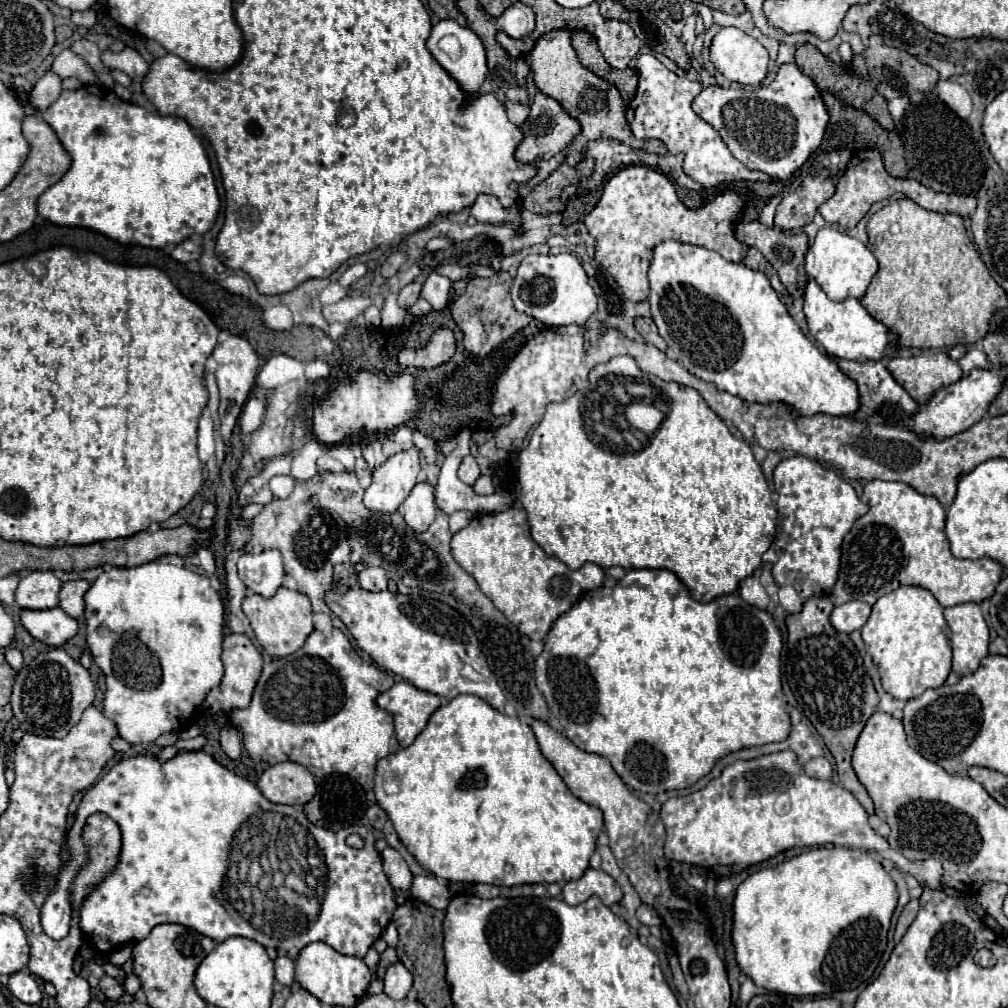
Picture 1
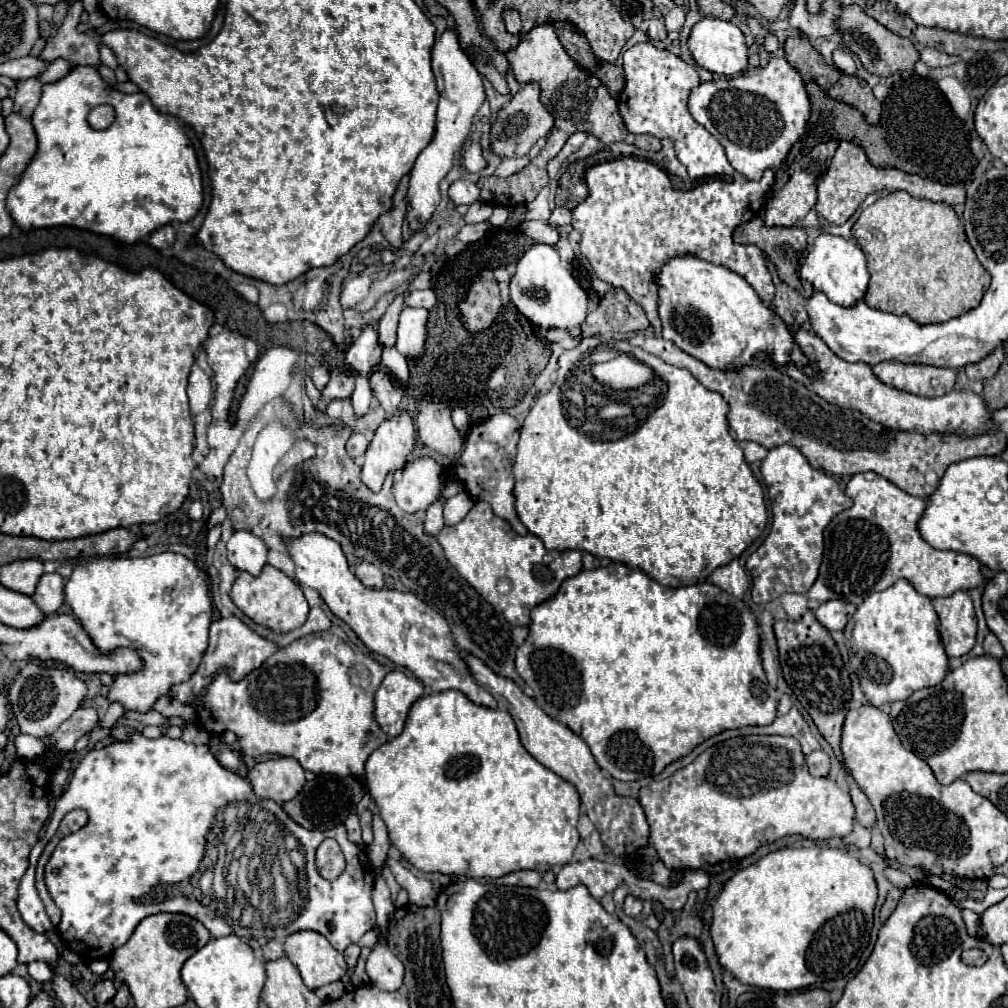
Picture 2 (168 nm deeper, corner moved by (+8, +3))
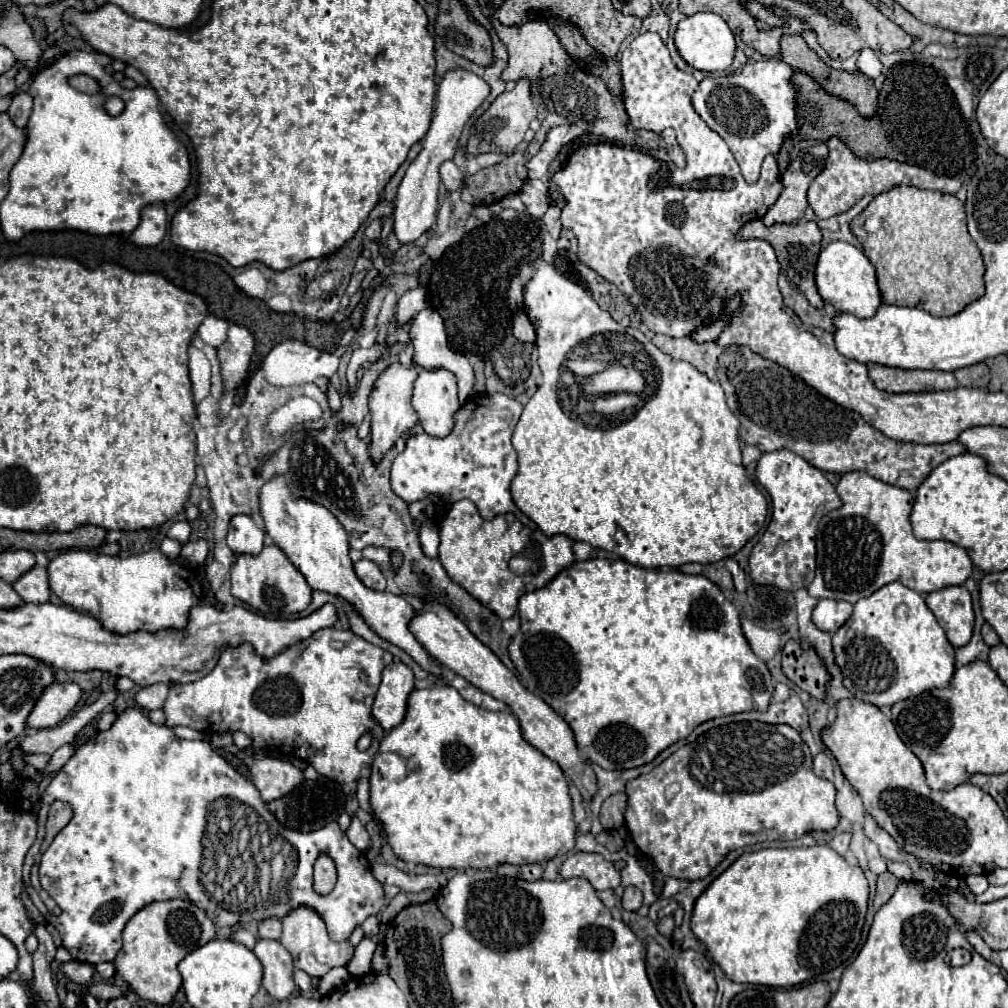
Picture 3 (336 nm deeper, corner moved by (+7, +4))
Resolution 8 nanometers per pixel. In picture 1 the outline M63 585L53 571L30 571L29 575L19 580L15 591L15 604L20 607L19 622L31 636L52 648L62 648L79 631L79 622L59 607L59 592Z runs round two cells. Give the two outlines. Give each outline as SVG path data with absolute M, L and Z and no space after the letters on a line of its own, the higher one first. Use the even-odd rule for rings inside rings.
M30 571L19 580L15 604L20 610L43 611L59 606L59 592L63 583L53 571Z
M59 606L43 611L20 610L19 622L31 636L52 648L62 648L79 631L79 622Z

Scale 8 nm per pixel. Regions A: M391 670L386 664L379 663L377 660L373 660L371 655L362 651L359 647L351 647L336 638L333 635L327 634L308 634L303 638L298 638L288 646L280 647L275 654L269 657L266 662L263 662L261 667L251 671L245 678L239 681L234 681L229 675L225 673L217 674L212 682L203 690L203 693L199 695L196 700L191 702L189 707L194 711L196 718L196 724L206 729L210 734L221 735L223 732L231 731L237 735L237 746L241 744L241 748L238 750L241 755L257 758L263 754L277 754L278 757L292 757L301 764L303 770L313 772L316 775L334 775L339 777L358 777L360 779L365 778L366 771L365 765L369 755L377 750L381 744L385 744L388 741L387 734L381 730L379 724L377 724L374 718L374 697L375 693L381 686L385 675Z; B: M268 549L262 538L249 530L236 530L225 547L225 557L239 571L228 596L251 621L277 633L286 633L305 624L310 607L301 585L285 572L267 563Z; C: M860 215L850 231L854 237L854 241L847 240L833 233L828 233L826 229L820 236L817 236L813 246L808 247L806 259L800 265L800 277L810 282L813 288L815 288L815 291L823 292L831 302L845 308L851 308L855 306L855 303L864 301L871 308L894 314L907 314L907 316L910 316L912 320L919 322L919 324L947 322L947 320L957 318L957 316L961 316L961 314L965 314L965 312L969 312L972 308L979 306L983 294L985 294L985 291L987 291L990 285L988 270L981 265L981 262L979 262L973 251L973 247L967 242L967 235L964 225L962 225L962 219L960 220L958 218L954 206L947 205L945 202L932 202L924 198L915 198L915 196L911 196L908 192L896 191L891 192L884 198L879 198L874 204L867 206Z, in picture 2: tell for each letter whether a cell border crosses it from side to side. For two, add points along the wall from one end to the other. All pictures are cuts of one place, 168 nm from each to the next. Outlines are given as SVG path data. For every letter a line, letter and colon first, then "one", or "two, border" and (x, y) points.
A: one
B: two, border (267, 564), (254, 576), (245, 570), (239, 571)
C: two, border (855, 240), (864, 254), (869, 274), (869, 281), (863, 296), (864, 300)

